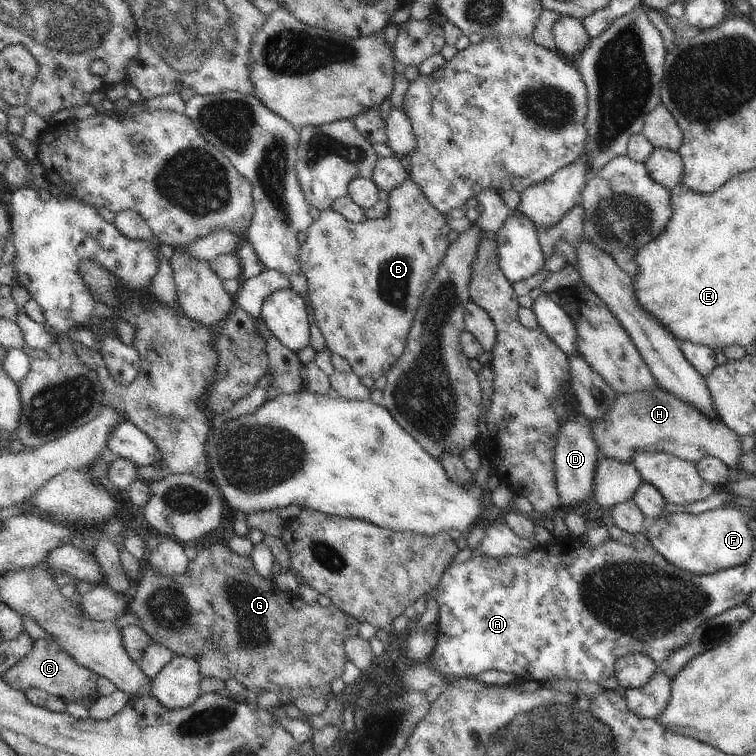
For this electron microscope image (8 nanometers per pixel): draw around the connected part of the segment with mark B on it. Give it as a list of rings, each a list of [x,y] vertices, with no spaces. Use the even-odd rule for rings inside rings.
[[[408,177],[404,181],[404,184],[401,184],[397,189],[389,192],[387,203],[388,214],[384,218],[367,218],[359,223],[349,221],[332,208],[322,211],[319,217],[309,226],[308,231],[302,239],[302,245],[299,248],[300,266],[302,272],[306,275],[308,283],[307,294],[310,300],[309,302],[314,309],[315,323],[324,335],[326,347],[333,354],[339,354],[342,358],[345,358],[350,363],[352,372],[356,373],[360,378],[362,378],[362,376],[369,376],[374,380],[380,378],[380,376],[387,376],[390,369],[394,366],[394,363],[401,357],[417,310],[419,309],[419,304],[423,299],[423,294],[433,281],[439,264],[444,260],[448,247],[452,244],[448,239],[448,234],[450,234],[452,227],[445,219],[445,215],[438,212],[438,210],[429,203],[420,185],[417,185],[417,182],[413,181],[412,177]]]

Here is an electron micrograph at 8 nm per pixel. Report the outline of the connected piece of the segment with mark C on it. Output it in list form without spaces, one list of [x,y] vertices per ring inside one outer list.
[[[46,638],[34,640],[30,652],[21,658],[12,668],[4,671],[1,677],[12,688],[25,691],[27,688],[39,688],[49,692],[56,698],[61,698],[66,704],[76,702],[88,710],[96,704],[99,698],[97,682],[99,674],[90,667],[85,667],[74,662],[74,659],[62,650],[58,643]]]

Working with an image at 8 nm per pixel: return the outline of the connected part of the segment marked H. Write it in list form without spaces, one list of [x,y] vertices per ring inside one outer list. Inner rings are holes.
[[[658,385],[635,393],[616,394],[612,408],[603,419],[591,421],[592,436],[600,458],[632,463],[638,453],[670,453],[685,461],[697,462],[705,456],[718,457],[731,471],[736,471],[743,438],[720,419],[711,419],[692,403],[669,393]]]

